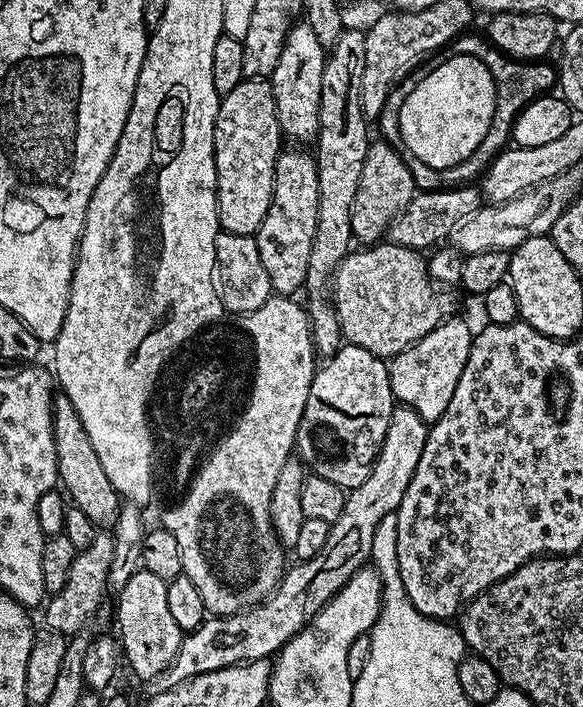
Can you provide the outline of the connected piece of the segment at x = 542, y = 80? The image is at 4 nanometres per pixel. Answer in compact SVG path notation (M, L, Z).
M464 34L464 56L473 56L478 58L486 66L486 70L490 70L490 74L496 83L496 113L492 119L492 125L488 131L488 136L482 138L482 146L478 146L474 162L462 164L458 168L446 168L441 171L439 168L431 168L426 166L426 162L421 162L419 158L414 158L414 154L405 151L403 153L406 162L406 170L410 170L410 174L414 178L417 189L420 190L436 190L447 181L449 185L460 186L465 182L472 182L475 178L483 177L488 170L488 165L504 151L509 143L512 127L518 118L518 114L528 105L531 100L535 100L538 96L543 96L549 91L548 88L557 83L558 72L555 67L552 68L548 62L525 62L516 60L512 56L507 56L505 52L501 52L495 44L489 42L483 35L474 36L474 34Z

